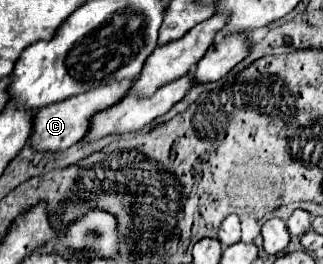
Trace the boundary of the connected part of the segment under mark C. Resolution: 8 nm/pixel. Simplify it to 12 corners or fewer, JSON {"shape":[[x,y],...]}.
{"shape":[[134,80],[40,108],[30,146],[60,152],[88,134]]}

